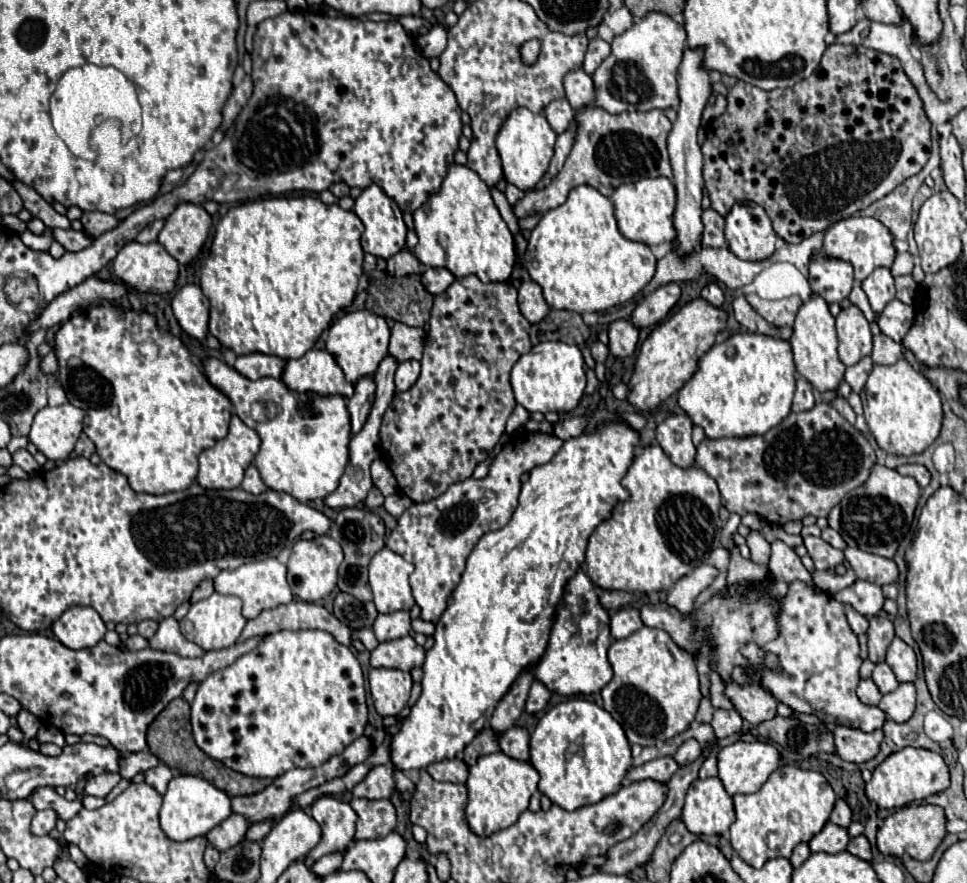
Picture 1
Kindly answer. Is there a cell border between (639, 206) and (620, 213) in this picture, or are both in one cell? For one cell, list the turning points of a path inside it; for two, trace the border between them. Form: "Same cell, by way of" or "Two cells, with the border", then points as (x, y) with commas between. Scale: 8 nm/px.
Same cell, by way of (630, 211)

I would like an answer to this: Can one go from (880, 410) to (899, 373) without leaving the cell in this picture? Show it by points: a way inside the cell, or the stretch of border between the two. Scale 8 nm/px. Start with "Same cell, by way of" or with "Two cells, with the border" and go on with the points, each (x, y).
Same cell, by way of (881, 397)

